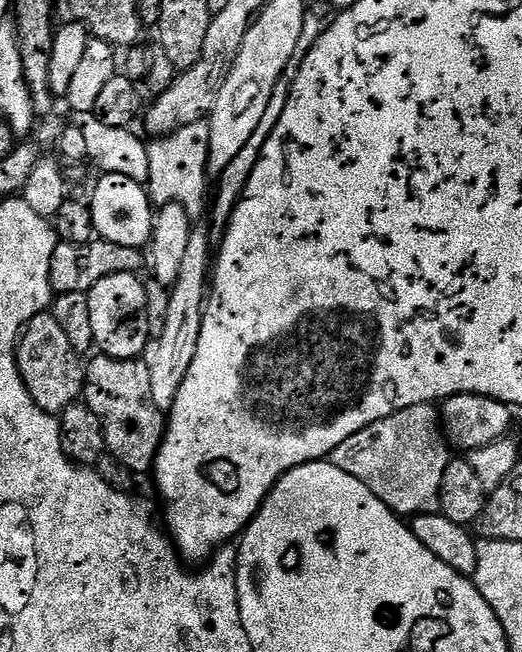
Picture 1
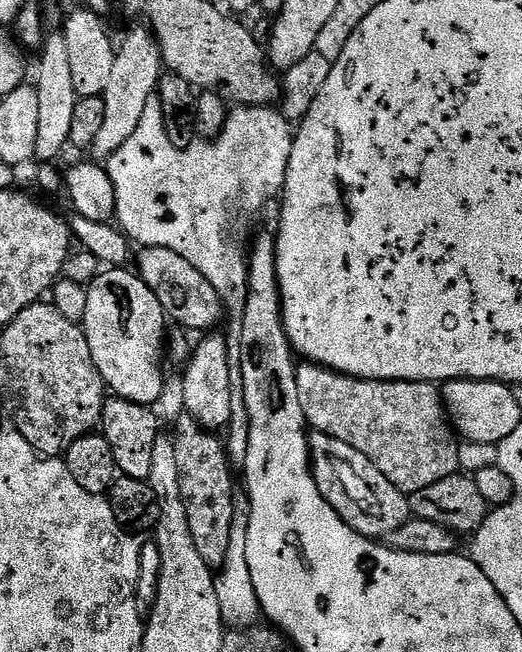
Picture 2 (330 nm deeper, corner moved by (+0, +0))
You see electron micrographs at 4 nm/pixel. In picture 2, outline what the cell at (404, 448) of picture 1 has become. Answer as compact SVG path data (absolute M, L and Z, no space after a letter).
M304 362L296 369L298 403L312 432L330 434L366 454L398 490L411 494L460 472L458 437L448 422L440 388L422 380L359 380Z

